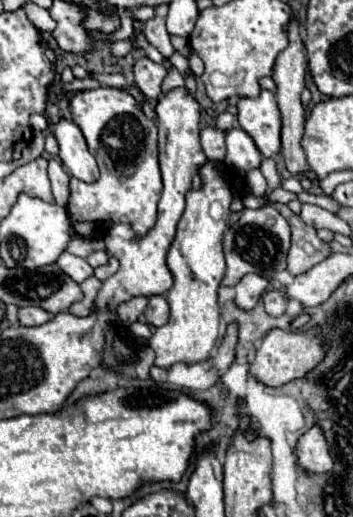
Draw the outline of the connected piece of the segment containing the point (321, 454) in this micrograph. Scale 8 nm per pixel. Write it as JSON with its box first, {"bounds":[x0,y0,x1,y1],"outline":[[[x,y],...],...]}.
{"bounds":[298,428,332,472],"outline":[[[310,428],[298,440],[298,464],[308,472],[328,472],[332,470],[332,458],[328,454],[328,446],[320,428]]]}

